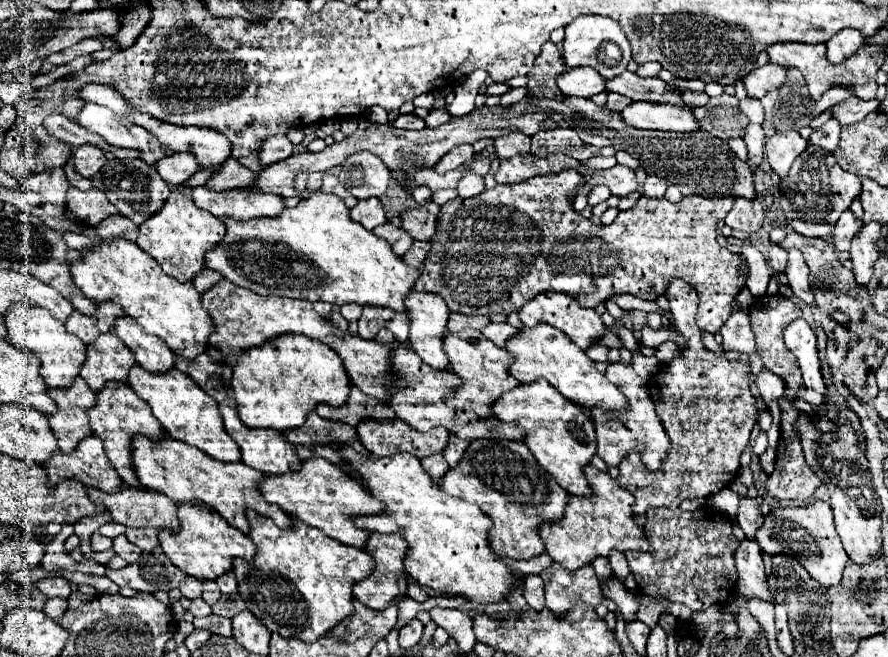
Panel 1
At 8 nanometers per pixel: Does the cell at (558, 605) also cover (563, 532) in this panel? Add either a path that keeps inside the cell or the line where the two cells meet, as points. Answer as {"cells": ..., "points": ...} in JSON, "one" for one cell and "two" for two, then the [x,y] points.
{"cells":"two","points":[[553,561],[558,562],[558,564],[562,565],[564,568],[566,568],[566,570],[571,571],[582,569],[582,566],[591,565]]}

